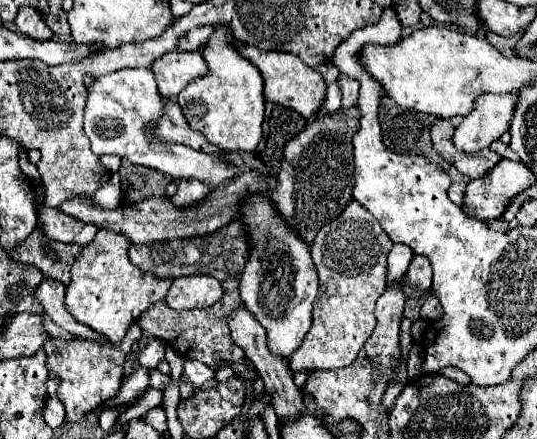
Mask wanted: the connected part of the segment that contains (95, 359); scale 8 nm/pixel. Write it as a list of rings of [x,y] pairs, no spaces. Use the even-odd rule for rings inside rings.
[[[132,324],[124,340],[118,344],[94,344],[90,340],[80,340],[80,338],[72,342],[52,338],[48,344],[44,344],[44,352],[48,356],[46,358],[48,376],[54,378],[54,372],[60,372],[58,378],[62,386],[58,388],[58,398],[62,400],[68,418],[82,418],[84,416],[82,408],[94,410],[108,398],[114,398],[118,394],[124,379],[124,358],[141,334],[140,326]]]

